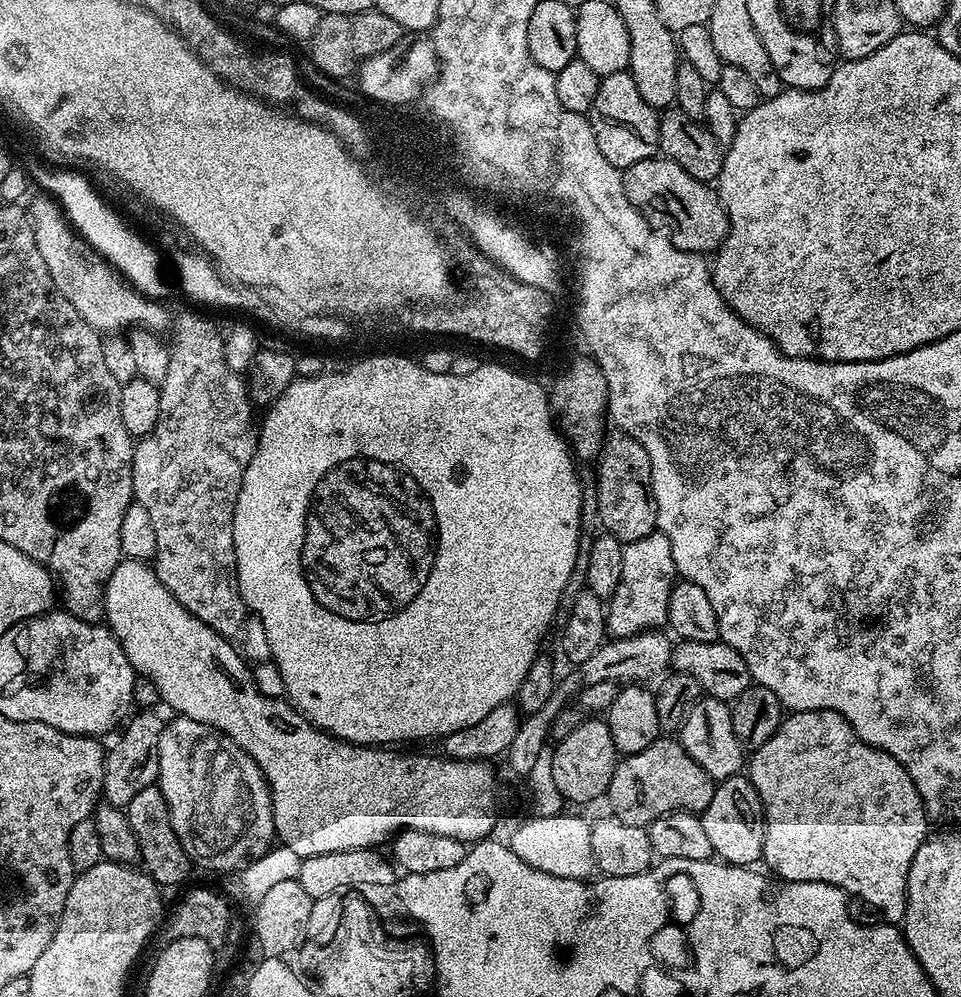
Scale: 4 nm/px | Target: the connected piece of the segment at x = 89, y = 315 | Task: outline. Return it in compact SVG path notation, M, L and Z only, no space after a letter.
M44 194L38 196L30 207L38 254L42 254L42 262L46 262L46 270L50 270L50 278L62 298L66 298L66 302L70 302L70 306L82 314L84 321L101 334L123 333L129 326L143 326L149 330L167 329L170 312L168 316L167 310L159 308L160 304L155 299L145 298L129 287L125 277L73 228L56 200Z

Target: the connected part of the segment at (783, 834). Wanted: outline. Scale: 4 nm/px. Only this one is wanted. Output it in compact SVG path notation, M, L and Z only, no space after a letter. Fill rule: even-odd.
M810 710L809 712L792 712L780 721L778 730L770 734L767 742L762 742L751 753L746 764L746 775L752 781L754 790L758 790L760 801L764 807L764 855L762 864L773 877L790 882L826 882L838 886L847 892L849 897L861 900L881 912L883 923L899 925L904 918L906 902L908 901L908 875L910 862L914 862L914 854L918 854L918 846L929 835L930 821L924 811L924 803L906 770L890 754L862 742L856 736L855 730L846 722L842 714L834 710Z

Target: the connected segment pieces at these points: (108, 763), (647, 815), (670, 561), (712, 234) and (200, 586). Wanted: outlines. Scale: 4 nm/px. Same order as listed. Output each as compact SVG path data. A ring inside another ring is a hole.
M140 710L137 716L123 725L124 733L116 740L113 748L107 749L104 758L104 791L103 799L116 808L127 809L128 803L142 790L153 787L159 781L158 742L164 729L165 717L160 717L159 711Z
M661 738L646 746L646 750L624 756L617 763L610 778L606 801L612 807L611 815L615 819L642 828L668 812L702 814L706 806L710 806L710 798L714 798L716 785L717 781L706 774L690 754L686 754L679 739Z
M657 530L646 534L646 538L638 538L638 542L625 544L618 590L614 590L614 594L606 600L607 635L617 638L659 629L668 619L672 585L677 579L670 538L666 538L663 532Z
M657 154L642 162L634 162L634 166L623 169L622 179L626 198L638 210L638 214L642 214L642 218L646 218L646 222L655 232L660 232L670 243L678 246L678 250L712 254L727 238L728 215L724 212L724 204L720 200L719 191L711 183L698 178L690 178L690 174L686 174L686 170L682 170L682 166L678 166L678 162Z
M180 312L177 316L175 313L174 319L170 324L171 332L172 342L170 340L166 378L158 385L160 390L158 426L154 426L154 430L150 430L150 434L139 437L132 449L132 494L135 503L146 506L146 510L150 514L150 522L154 526L154 538L158 538L154 567L156 576L162 582L162 586L166 586L166 590L170 590L170 594L174 594L174 598L178 598L178 602L182 602L182 606L186 606L186 610L190 614L194 614L194 618L206 622L206 626L210 626L210 630L214 630L218 634L229 638L236 638L236 635L240 632L240 627L244 624L246 609L244 607L244 600L238 590L238 582L236 581L236 555L232 549L234 546L232 511L236 505L236 495L242 486L242 474L246 470L246 466L254 458L254 450L256 449L258 432L254 427L254 420L252 424L254 404L249 399L245 377L241 373L232 372L230 366L227 365L226 358L224 357L225 337L206 317L199 316L196 312Z

